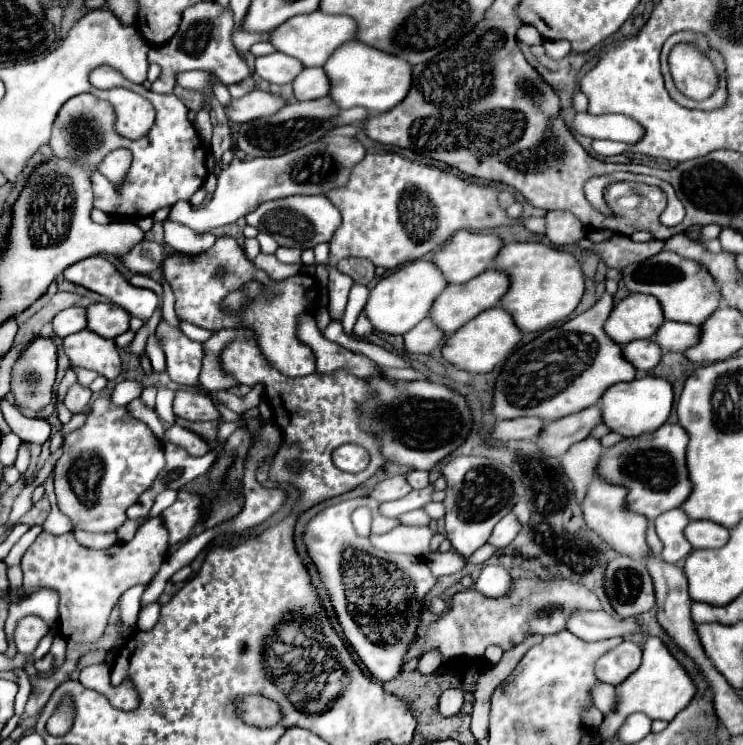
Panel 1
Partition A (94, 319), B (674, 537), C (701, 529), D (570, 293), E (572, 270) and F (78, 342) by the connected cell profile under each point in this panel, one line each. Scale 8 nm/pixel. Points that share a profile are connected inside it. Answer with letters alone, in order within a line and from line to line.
A
B
C
D E
F

